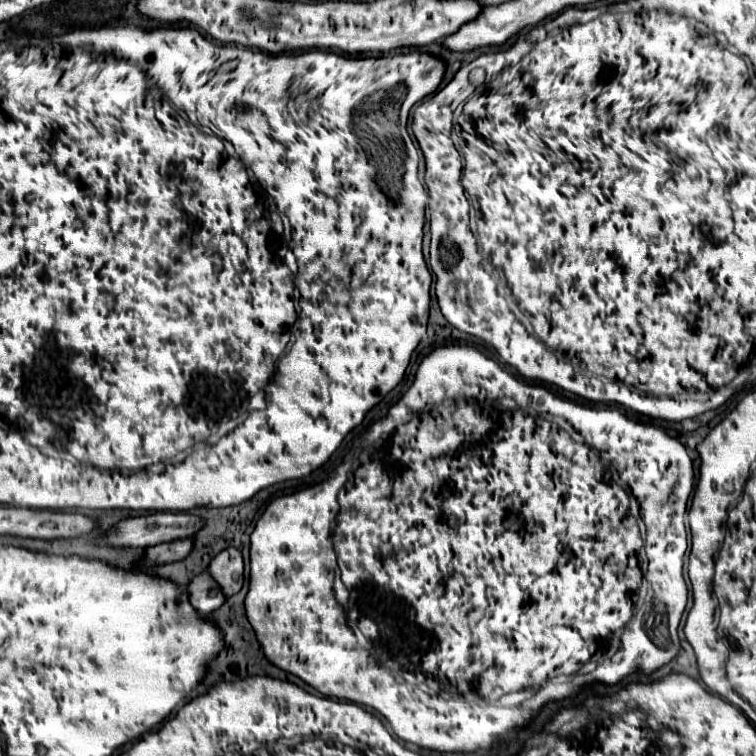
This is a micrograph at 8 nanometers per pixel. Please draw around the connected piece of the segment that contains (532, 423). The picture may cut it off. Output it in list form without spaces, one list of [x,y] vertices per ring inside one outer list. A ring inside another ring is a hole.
[[[449,343],[449,344],[448,344],[448,345],[443,345],[443,346],[438,346],[438,349],[434,349],[434,351],[432,351],[432,353],[428,353],[428,355],[426,355],[426,357],[424,357],[424,359],[422,359],[422,363],[420,363],[420,367],[418,367],[418,373],[416,373],[416,377],[414,377],[414,383],[412,383],[412,387],[410,387],[410,389],[408,389],[408,391],[406,391],[406,393],[404,393],[404,397],[401,397],[401,398],[400,398],[400,400],[399,400],[399,401],[398,401],[398,402],[396,402],[396,403],[395,403],[395,404],[394,404],[394,405],[393,405],[393,406],[392,406],[392,408],[390,408],[390,410],[389,410],[389,412],[388,412],[388,413],[391,413],[391,414],[392,414],[392,415],[393,415],[393,418],[394,418],[394,419],[395,419],[395,420],[396,420],[396,421],[397,421],[397,422],[398,422],[398,425],[396,425],[396,429],[394,429],[394,431],[392,431],[392,433],[390,433],[390,435],[384,435],[384,437],[382,437],[382,439],[380,439],[380,441],[378,441],[378,443],[376,443],[376,445],[372,445],[372,447],[370,447],[370,449],[368,449],[368,451],[364,451],[364,453],[362,453],[362,455],[360,455],[360,459],[358,459],[358,465],[356,465],[356,467],[354,467],[354,469],[352,469],[352,471],[350,471],[350,473],[348,473],[348,479],[346,479],[346,483],[344,483],[344,489],[342,489],[342,491],[340,491],[340,495],[338,495],[338,502],[337,502],[337,494],[336,494],[336,495],[335,495],[335,492],[333,492],[333,490],[332,490],[332,489],[334,489],[334,487],[332,487],[332,485],[330,485],[330,483],[328,483],[328,487],[324,487],[324,483],[323,483],[323,481],[321,481],[321,482],[318,482],[318,483],[317,483],[317,484],[314,484],[314,485],[312,485],[312,486],[309,486],[309,487],[303,487],[303,488],[301,488],[301,490],[298,490],[298,491],[296,491],[296,492],[294,492],[294,493],[292,493],[292,494],[286,494],[286,495],[282,495],[282,496],[279,496],[279,497],[278,497],[278,499],[274,499],[274,501],[272,501],[272,503],[270,503],[270,505],[268,505],[268,507],[266,507],[266,511],[264,511],[264,513],[262,513],[262,517],[260,517],[260,519],[258,519],[258,523],[256,523],[256,529],[254,529],[254,533],[252,533],[252,535],[250,535],[250,543],[252,543],[252,545],[250,545],[250,591],[248,591],[248,595],[246,595],[246,601],[244,601],[244,603],[246,603],[246,617],[248,617],[248,621],[250,621],[250,625],[252,625],[252,627],[254,627],[254,631],[256,631],[256,635],[258,635],[258,641],[260,641],[260,643],[262,643],[262,649],[264,649],[264,655],[266,655],[266,657],[268,657],[268,659],[270,659],[270,661],[272,661],[272,663],[274,663],[274,665],[276,665],[276,667],[280,667],[280,669],[284,669],[284,671],[288,671],[288,673],[292,673],[292,675],[296,675],[296,677],[300,677],[300,679],[302,679],[302,681],[306,681],[306,683],[308,683],[308,685],[310,685],[310,687],[314,687],[314,689],[316,689],[316,691],[320,691],[320,693],[322,693],[322,695],[328,695],[328,697],[336,697],[336,699],[346,699],[346,701],[352,701],[352,703],[358,703],[358,705],[362,705],[362,707],[368,707],[368,709],[372,709],[372,711],[376,711],[376,713],[380,713],[380,715],[382,715],[382,717],[384,717],[384,719],[386,719],[386,721],[388,721],[388,723],[390,723],[390,727],[392,727],[392,729],[394,729],[394,733],[396,733],[396,735],[398,735],[398,737],[400,737],[400,739],[404,739],[404,741],[408,741],[408,743],[416,743],[416,745],[418,745],[418,747],[426,747],[426,749],[434,749],[434,751],[466,751],[466,753],[470,753],[470,751],[476,751],[476,749],[490,749],[490,747],[498,747],[498,745],[500,745],[500,743],[502,743],[502,737],[504,737],[504,735],[506,735],[506,731],[510,731],[510,729],[514,729],[514,727],[522,727],[522,725],[526,725],[526,723],[528,723],[528,721],[530,721],[530,719],[532,719],[532,717],[534,717],[534,715],[536,715],[536,713],[538,713],[538,709],[540,709],[540,707],[542,707],[542,705],[544,705],[544,703],[548,703],[548,701],[558,701],[558,699],[564,699],[564,697],[566,697],[566,695],[574,695],[574,693],[576,693],[576,689],[578,689],[578,687],[580,687],[580,685],[582,685],[582,683],[588,683],[588,681],[604,681],[604,683],[608,683],[608,685],[614,685],[614,683],[618,683],[618,681],[622,681],[622,679],[624,679],[624,677],[628,677],[628,675],[630,675],[630,673],[634,673],[634,671],[640,671],[640,669],[642,669],[642,671],[644,671],[644,673],[650,673],[650,671],[654,671],[654,669],[658,669],[658,667],[662,667],[662,665],[666,665],[666,663],[668,663],[668,661],[670,661],[670,659],[672,659],[672,657],[674,657],[674,655],[676,655],[676,653],[678,653],[678,649],[680,649],[680,641],[678,641],[678,633],[676,633],[676,631],[678,631],[678,623],[680,623],[680,617],[682,617],[682,611],[684,611],[684,607],[686,607],[686,604],[687,604],[687,597],[688,597],[688,587],[687,587],[687,585],[686,585],[686,583],[684,583],[684,576],[683,576],[683,566],[684,566],[684,553],[686,553],[686,523],[684,523],[684,519],[686,519],[686,503],[688,503],[688,497],[690,497],[690,493],[692,493],[692,481],[694,481],[694,471],[692,471],[692,461],[690,461],[690,457],[688,457],[688,453],[686,453],[686,449],[684,449],[684,445],[682,445],[682,443],[680,443],[680,441],[676,441],[676,437],[670,437],[670,435],[669,435],[669,434],[668,434],[668,433],[667,433],[667,432],[665,432],[665,429],[663,429],[663,428],[662,428],[662,427],[659,427],[659,426],[656,426],[656,425],[653,425],[653,424],[648,424],[648,423],[646,423],[646,424],[642,424],[642,423],[639,423],[639,422],[636,422],[636,421],[632,421],[632,419],[629,419],[629,418],[628,418],[628,417],[627,417],[627,416],[626,416],[626,415],[625,415],[625,414],[624,414],[624,413],[622,413],[622,412],[621,412],[621,411],[619,411],[619,410],[617,410],[617,409],[612,409],[612,408],[598,408],[598,407],[593,407],[593,406],[590,406],[590,405],[585,405],[585,404],[579,404],[579,403],[577,403],[577,402],[575,402],[575,401],[572,401],[572,400],[568,400],[568,399],[567,399],[567,398],[564,398],[564,397],[562,397],[562,396],[560,396],[560,395],[557,395],[557,394],[555,394],[555,393],[553,393],[553,392],[551,392],[551,391],[550,391],[550,390],[548,390],[548,389],[546,389],[546,388],[544,388],[544,387],[543,387],[543,386],[541,386],[541,385],[539,385],[539,384],[538,384],[538,385],[536,385],[536,384],[533,384],[533,383],[529,383],[529,382],[524,382],[524,380],[522,380],[522,379],[520,379],[520,378],[517,378],[517,377],[515,377],[515,376],[513,376],[513,375],[512,375],[512,374],[510,374],[510,373],[508,373],[508,372],[507,372],[507,371],[506,371],[506,370],[505,370],[505,369],[503,369],[503,368],[502,368],[502,367],[500,367],[500,366],[499,366],[499,365],[498,365],[498,363],[496,363],[496,361],[495,361],[495,360],[493,360],[493,359],[492,359],[492,358],[490,358],[490,357],[488,357],[488,356],[487,356],[487,355],[486,355],[486,354],[484,354],[484,353],[483,353],[483,352],[482,352],[482,351],[480,351],[480,350],[479,350],[479,349],[477,349],[477,348],[475,348],[475,347],[473,347],[473,346],[469,346],[469,345],[467,345],[467,344],[464,344],[464,345],[460,345],[460,343],[456,343],[456,345],[455,345],[455,344],[452,344],[452,343]],[[495,396],[498,396],[498,397],[502,397],[502,396],[506,396],[506,397],[510,397],[510,399],[514,399],[514,401],[516,401],[516,403],[518,403],[518,409],[516,409],[516,411],[512,411],[512,409],[506,409],[506,407],[502,407],[502,403],[500,403],[500,405],[496,405],[496,403],[498,403],[498,401],[492,401],[492,397],[495,397]],[[486,399],[489,399],[489,400],[490,400],[490,405],[482,405],[482,401],[484,401],[484,400],[486,400]],[[542,413],[550,413],[550,415],[556,415],[556,417],[557,417],[557,418],[554,418],[554,419],[553,419],[553,421],[554,421],[554,422],[555,422],[555,423],[556,423],[556,424],[557,424],[557,425],[558,425],[558,426],[559,426],[559,427],[556,427],[556,425],[552,425],[552,423],[548,423],[548,421],[546,421],[546,419],[544,419],[544,417],[542,417]],[[560,427],[561,427],[561,428],[564,428],[564,429],[565,429],[565,430],[566,430],[566,431],[567,431],[567,432],[568,432],[568,433],[569,433],[569,434],[570,434],[570,436],[571,436],[571,437],[572,437],[572,438],[573,438],[573,439],[574,439],[574,440],[575,440],[575,441],[576,441],[576,442],[578,442],[578,443],[581,443],[581,444],[583,444],[583,443],[584,443],[584,439],[583,439],[583,437],[582,437],[582,436],[581,436],[581,435],[586,435],[586,445],[578,445],[578,443],[574,443],[574,441],[572,441],[572,439],[570,439],[570,437],[568,437],[568,433],[566,433],[566,431],[564,431],[564,429],[560,429]],[[600,457],[602,457],[602,461],[606,461],[606,463],[610,463],[610,465],[612,465],[612,467],[614,467],[614,469],[616,469],[616,471],[618,471],[618,473],[620,473],[620,478],[619,478],[619,475],[618,475],[618,474],[617,474],[617,472],[615,472],[615,471],[613,471],[613,476],[612,476],[612,478],[613,478],[613,480],[614,480],[614,481],[612,481],[612,479],[610,479],[610,485],[606,485],[606,481],[602,481],[602,477],[598,477],[598,473],[602,473],[602,461],[600,461]],[[620,479],[622,479],[622,481],[626,481],[626,483],[628,483],[628,485],[630,485],[630,487],[634,487],[634,485],[636,485],[636,495],[634,495],[634,497],[636,497],[636,499],[638,499],[638,503],[637,503],[637,501],[636,501],[636,499],[635,499],[635,498],[634,498],[634,497],[633,497],[633,496],[632,496],[632,494],[631,494],[631,492],[630,492],[630,489],[629,489],[629,488],[628,488],[628,487],[626,487],[626,486],[625,486],[625,485],[624,485],[624,484],[623,484],[623,483],[622,483],[622,482],[621,482],[621,480],[620,480]],[[338,503],[340,503],[340,515],[338,515],[338,525],[336,525],[336,527],[334,527],[334,547],[336,547],[336,553],[338,553],[338,565],[340,565],[340,571],[342,571],[342,581],[344,581],[344,585],[346,585],[346,587],[348,587],[348,589],[350,589],[350,607],[348,607],[348,613],[350,613],[350,627],[352,627],[352,629],[358,629],[358,631],[362,631],[362,627],[366,627],[366,625],[368,625],[368,621],[372,621],[372,623],[374,623],[374,625],[376,625],[376,629],[378,629],[378,631],[380,631],[380,633],[370,633],[370,635],[368,635],[368,637],[370,637],[370,641],[372,641],[372,647],[374,647],[374,653],[376,653],[376,655],[378,655],[378,657],[380,657],[380,663],[382,663],[382,665],[384,665],[384,667],[386,667],[386,669],[388,669],[388,670],[385,670],[385,669],[384,669],[384,667],[382,667],[382,665],[380,665],[380,663],[378,663],[378,661],[376,661],[376,659],[374,659],[374,658],[373,658],[373,657],[372,657],[372,656],[371,656],[371,654],[370,654],[370,651],[366,651],[366,649],[364,649],[364,647],[360,647],[360,645],[358,645],[358,641],[356,641],[356,635],[354,635],[354,631],[352,631],[352,629],[350,629],[350,627],[348,627],[348,617],[346,617],[346,611],[344,611],[344,609],[342,609],[342,605],[340,605],[340,603],[338,603],[338,601],[336,601],[336,599],[334,599],[334,569],[332,569],[332,563],[330,563],[330,559],[328,559],[328,549],[330,549],[330,547],[332,547],[332,519],[334,519],[334,513],[336,513],[336,511],[338,511]],[[645,525],[646,525],[646,543],[648,543],[648,553],[646,553],[646,551],[645,551],[645,549],[644,549],[644,548],[641,548],[641,549],[640,549],[640,550],[639,550],[639,552],[638,552],[638,553],[637,553],[637,558],[638,558],[638,559],[636,559],[636,555],[634,555],[634,553],[636,553],[636,549],[638,549],[638,547],[640,547],[640,545],[642,545],[642,537],[645,537]],[[452,535],[458,535],[458,537],[456,537],[456,545],[458,545],[458,549],[456,549],[456,553],[450,553],[450,551],[448,551],[448,541],[452,541],[452,543],[454,543],[454,537],[452,537]],[[638,561],[639,561],[639,563],[640,563],[640,564],[641,564],[641,563],[643,563],[643,561],[645,561],[645,563],[646,563],[646,565],[648,565],[648,571],[646,571],[646,573],[644,573],[644,579],[646,579],[646,587],[644,587],[644,583],[642,583],[642,571],[640,571],[640,567],[638,567]],[[358,575],[366,575],[366,577],[364,577],[364,579],[366,579],[366,583],[360,583],[360,585],[364,585],[364,587],[360,587],[360,589],[358,589]],[[362,589],[374,589],[374,593],[370,593],[370,595],[362,595]],[[618,627],[624,627],[624,631],[622,631],[622,637],[620,637],[620,649],[618,649],[618,651],[616,651],[616,653],[614,653],[614,655],[612,655],[612,657],[604,657],[604,659],[600,659],[600,657],[602,657],[602,651],[604,651],[604,649],[606,649],[606,643],[608,643],[608,639],[610,639],[610,637],[612,637],[612,633],[614,633],[614,631],[616,631],[616,629],[618,629]],[[410,657],[424,657],[424,659],[422,659],[422,663],[420,663],[420,669],[414,669],[414,665],[412,665],[412,667],[410,667]],[[590,659],[592,659],[592,661],[598,661],[598,659],[600,659],[600,661],[602,661],[602,663],[600,663],[600,665],[598,665],[598,667],[596,667],[596,669],[594,669],[594,671],[592,671],[592,673],[586,673],[586,675],[580,675],[580,677],[572,677],[572,675],[570,675],[570,673],[574,673],[574,671],[578,671],[578,669],[580,669],[580,667],[582,667],[582,665],[584,665],[584,663],[586,663],[586,661],[590,661]],[[540,685],[542,685],[542,689],[538,689],[538,691],[536,691],[536,695],[534,695],[534,697],[530,697],[530,699],[528,699],[528,703],[524,703],[524,705],[520,705],[520,707],[504,707],[504,709],[498,709],[498,707],[496,707],[496,705],[492,705],[492,703],[476,703],[476,701],[480,701],[480,699],[486,699],[486,701],[494,701],[494,699],[498,699],[498,697],[502,697],[502,695],[504,695],[504,693],[510,693],[510,691],[518,691],[518,689],[522,689],[522,687],[540,687]],[[428,691],[438,691],[438,695],[440,695],[440,697],[432,697],[432,695],[428,695]]]

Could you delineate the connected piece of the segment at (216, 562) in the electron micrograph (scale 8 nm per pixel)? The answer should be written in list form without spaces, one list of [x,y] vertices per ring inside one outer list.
[[[228,547],[228,549],[220,551],[212,559],[208,571],[220,583],[226,597],[232,597],[234,593],[238,593],[242,589],[242,583],[244,583],[244,557],[242,557],[242,551],[236,549],[236,547]]]

